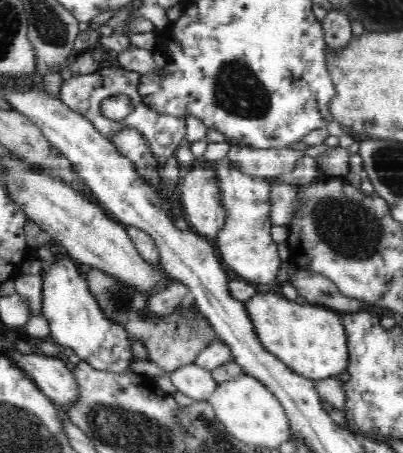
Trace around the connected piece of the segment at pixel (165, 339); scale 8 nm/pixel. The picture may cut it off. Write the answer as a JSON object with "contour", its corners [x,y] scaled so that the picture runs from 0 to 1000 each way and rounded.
{"contour":[[[221,592],[208,596],[208,605],[218,620],[218,636],[236,653],[263,702],[300,717],[325,751],[350,755],[362,766],[370,795],[412,821],[427,821],[442,817],[444,810],[479,801],[489,784],[538,748],[519,706],[499,693],[486,675],[471,678],[476,682],[471,695],[476,698],[454,693],[459,671],[467,671],[467,667],[457,667],[454,675],[427,687],[419,695],[385,698],[382,702],[370,698],[365,702],[355,693],[355,682],[370,664],[370,653],[345,651],[335,636],[295,623],[285,609],[246,594]]]}

